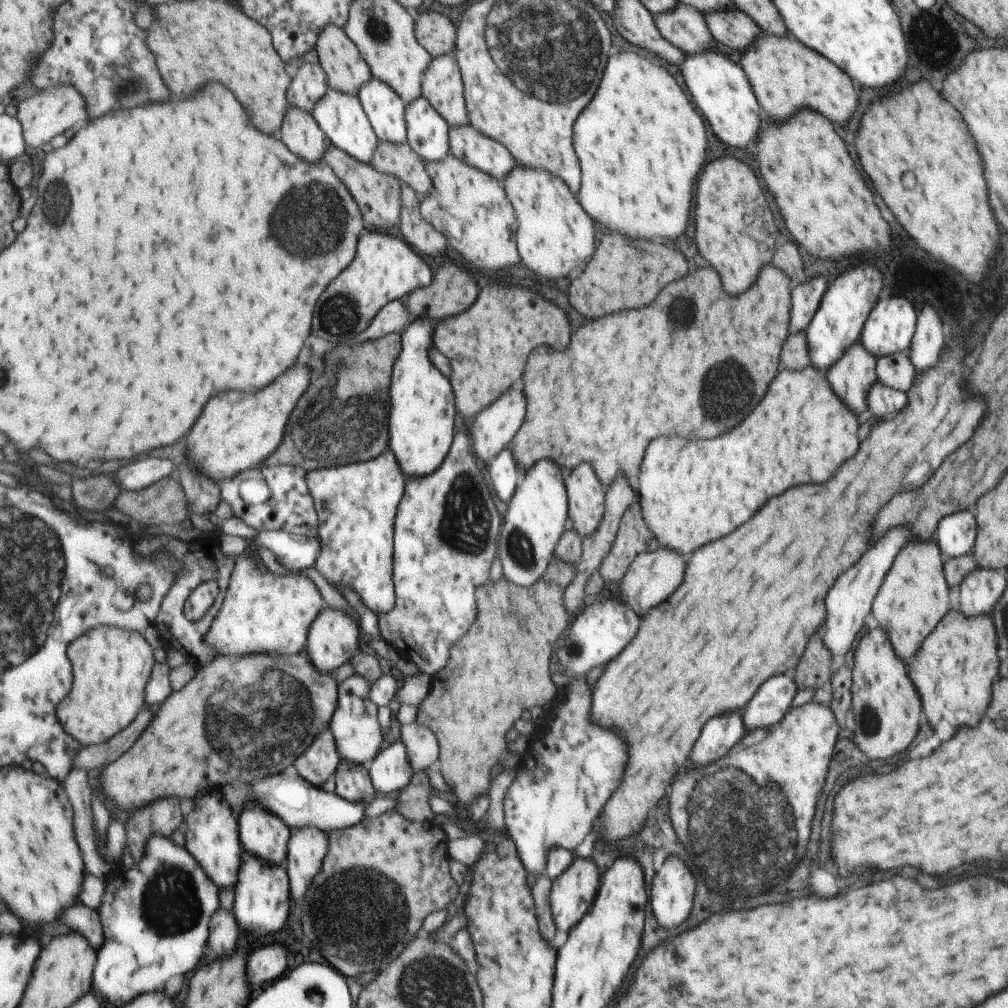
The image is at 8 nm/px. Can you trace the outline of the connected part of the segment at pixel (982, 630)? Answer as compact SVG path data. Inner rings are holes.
M953 609L946 613L947 620L937 624L935 632L930 632L931 640L923 640L923 652L914 656L909 668L911 682L915 680L915 688L923 696L923 714L929 726L945 720L953 728L975 728L989 704L991 684L997 682L994 622L988 614L963 616Z

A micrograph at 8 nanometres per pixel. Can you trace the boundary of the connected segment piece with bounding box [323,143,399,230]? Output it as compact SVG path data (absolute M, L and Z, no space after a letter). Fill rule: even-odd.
M332 143L327 148L323 160L327 164L331 164L331 168L334 168L339 180L345 182L369 229L389 230L391 226L397 226L397 220L399 220L399 180L397 177L378 172L370 163L363 164L362 161L355 160L345 150L337 148Z

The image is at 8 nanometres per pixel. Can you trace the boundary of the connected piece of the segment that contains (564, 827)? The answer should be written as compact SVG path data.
M585 676L567 682L566 686L569 688L565 688L565 702L555 708L555 718L547 718L545 732L539 732L539 736L543 736L541 742L535 742L529 750L535 754L529 754L529 758L523 757L521 768L503 797L504 831L517 846L519 860L525 866L526 872L531 872L535 877L544 874L546 856L551 848L563 848L572 852L591 830L591 824L597 818L601 806L617 788L627 758L625 744L615 732L589 724L589 688L585 684Z

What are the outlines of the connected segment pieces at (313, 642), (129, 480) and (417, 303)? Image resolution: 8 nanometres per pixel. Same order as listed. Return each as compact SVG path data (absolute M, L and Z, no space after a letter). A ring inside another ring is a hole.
M325 608L311 625L306 650L319 672L334 674L357 650L357 624L345 612Z
M149 456L123 466L115 478L121 486L121 491L137 492L147 486L153 486L155 482L173 475L176 471L177 467L175 469L171 460Z
M444 260L435 272L434 282L423 288L415 288L404 298L404 304L407 312L414 319L429 318L434 325L436 321L449 319L449 316L455 316L457 312L469 308L469 304L475 300L475 296L477 296L477 288L475 288L471 276L467 276L467 272L459 270L457 266L453 266L453 262L447 264Z

